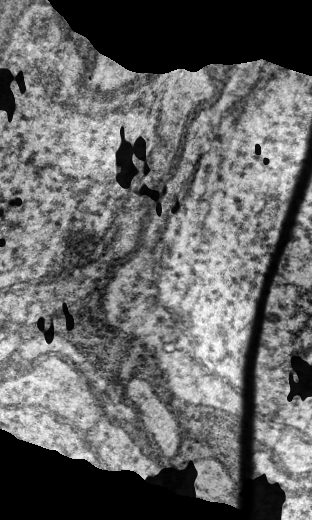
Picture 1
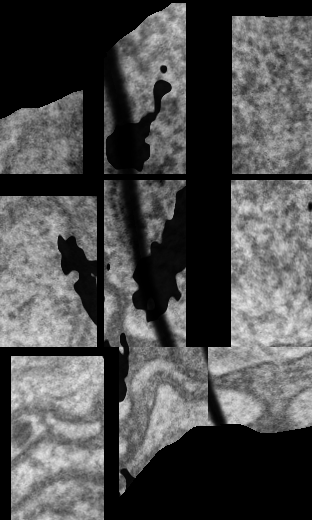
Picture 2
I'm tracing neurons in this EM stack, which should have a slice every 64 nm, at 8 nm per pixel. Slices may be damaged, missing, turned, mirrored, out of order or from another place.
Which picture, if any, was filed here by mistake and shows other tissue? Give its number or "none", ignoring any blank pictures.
none

